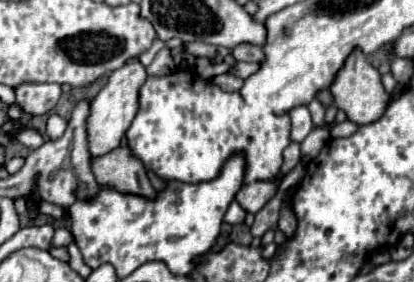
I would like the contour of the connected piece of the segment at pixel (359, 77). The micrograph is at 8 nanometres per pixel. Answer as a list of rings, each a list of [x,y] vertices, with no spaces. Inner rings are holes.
[[[359,47],[353,49],[353,53],[345,59],[345,63],[343,63],[341,71],[337,71],[329,91],[335,97],[335,105],[347,113],[347,119],[355,121],[359,125],[377,121],[385,113],[385,109],[389,105],[389,93],[385,93],[385,89],[381,85],[379,71],[367,61],[365,53]]]

